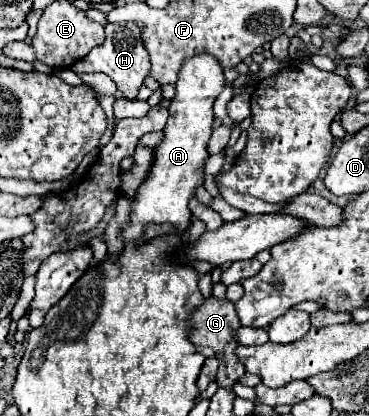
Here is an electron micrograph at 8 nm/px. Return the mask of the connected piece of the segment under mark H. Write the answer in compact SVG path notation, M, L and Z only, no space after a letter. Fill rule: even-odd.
M125 22L125 24L107 24L105 26L105 44L99 48L93 48L83 60L79 60L71 66L75 74L89 72L103 72L107 74L115 84L117 90L125 94L125 98L135 100L139 94L139 88L143 86L143 80L149 76L149 54L141 42L141 32L135 22Z

